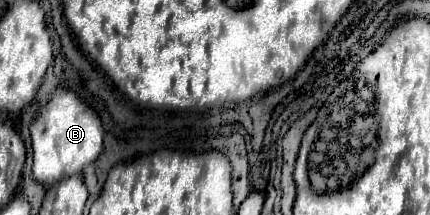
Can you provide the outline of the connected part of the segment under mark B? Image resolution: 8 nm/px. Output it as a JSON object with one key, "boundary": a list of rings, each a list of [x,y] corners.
{"boundary":[[[58,87],[32,121],[30,137],[34,157],[32,173],[36,181],[52,185],[62,177],[82,173],[84,165],[92,163],[100,155],[104,129],[100,115],[88,103],[84,103],[72,89]]]}

